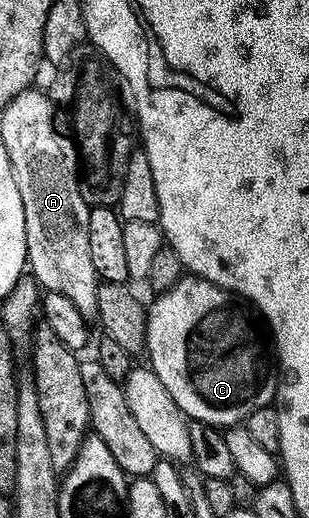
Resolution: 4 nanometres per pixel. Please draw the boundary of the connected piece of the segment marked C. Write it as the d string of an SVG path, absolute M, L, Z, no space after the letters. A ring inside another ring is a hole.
M187 274L184 275L182 280L178 280L171 288L166 288L164 292L158 293L154 298L156 300L150 301L147 309L147 343L145 350L147 354L151 354L149 367L157 374L157 378L161 378L161 384L165 386L165 390L169 390L169 394L173 398L175 405L183 411L188 421L200 420L206 424L213 424L220 430L226 430L232 426L242 425L246 421L247 416L253 414L253 410L266 408L274 401L271 400L274 396L276 399L281 384L278 379L271 380L271 364L267 361L269 336L265 331L264 325L261 323L260 317L257 315L256 309L244 297L229 291L227 288L222 288L220 284L204 280L202 276Z

